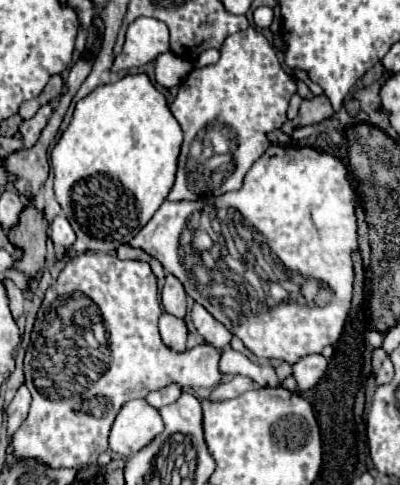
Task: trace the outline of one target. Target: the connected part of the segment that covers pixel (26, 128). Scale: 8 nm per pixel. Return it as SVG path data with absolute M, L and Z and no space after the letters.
M52 103L44 105L32 119L20 123L20 129L18 131L22 135L22 149L30 149L30 147L36 145L36 141L38 141L42 129L46 127L50 115L52 115Z

